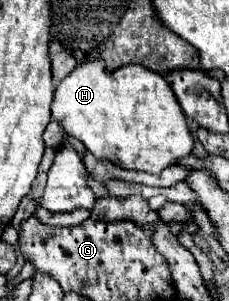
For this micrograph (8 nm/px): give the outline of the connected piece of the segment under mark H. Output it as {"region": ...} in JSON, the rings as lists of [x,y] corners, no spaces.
{"region":[[[87,60],[85,64],[77,64],[75,70],[57,84],[51,112],[53,118],[65,128],[65,132],[81,140],[93,156],[107,158],[127,170],[159,174],[177,158],[183,158],[193,150],[193,134],[171,86],[163,76],[139,64],[127,64],[113,72],[105,72],[103,60]]]}

